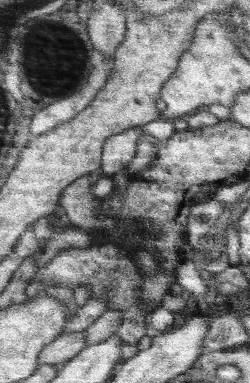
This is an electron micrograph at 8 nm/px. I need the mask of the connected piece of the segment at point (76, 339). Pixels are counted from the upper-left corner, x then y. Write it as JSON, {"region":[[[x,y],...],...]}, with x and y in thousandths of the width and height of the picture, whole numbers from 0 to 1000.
{"region":[[[348,864],[268,867],[196,898],[164,922],[164,948],[256,956],[356,906]]]}

